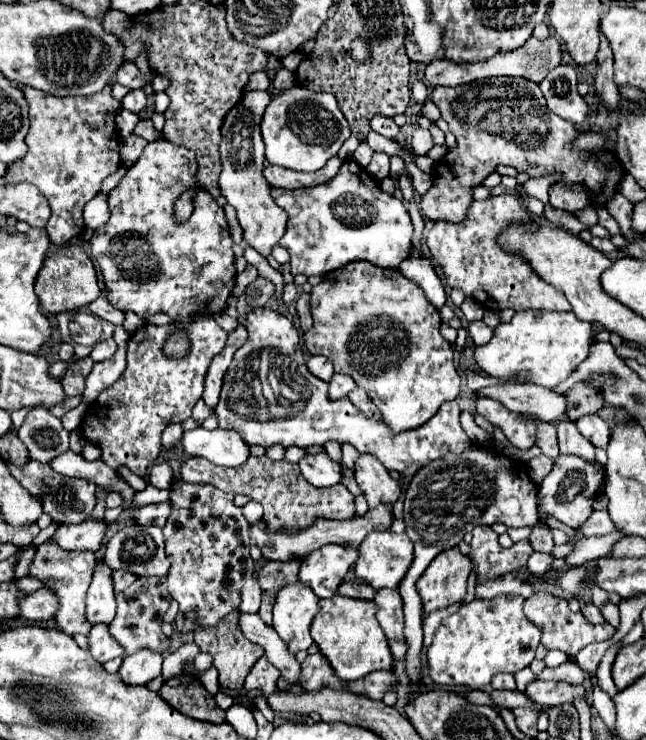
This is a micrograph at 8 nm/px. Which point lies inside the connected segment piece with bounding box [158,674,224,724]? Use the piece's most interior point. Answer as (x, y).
(184, 693)

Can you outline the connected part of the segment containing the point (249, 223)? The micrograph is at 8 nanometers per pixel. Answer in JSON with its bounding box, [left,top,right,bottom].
[218,90,288,258]

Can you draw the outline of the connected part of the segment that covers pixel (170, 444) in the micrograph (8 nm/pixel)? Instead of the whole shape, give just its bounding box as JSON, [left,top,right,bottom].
[162,424,182,448]

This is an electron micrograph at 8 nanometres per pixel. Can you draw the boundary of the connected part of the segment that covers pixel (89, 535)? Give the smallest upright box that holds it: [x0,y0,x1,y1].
[50,520,108,552]

